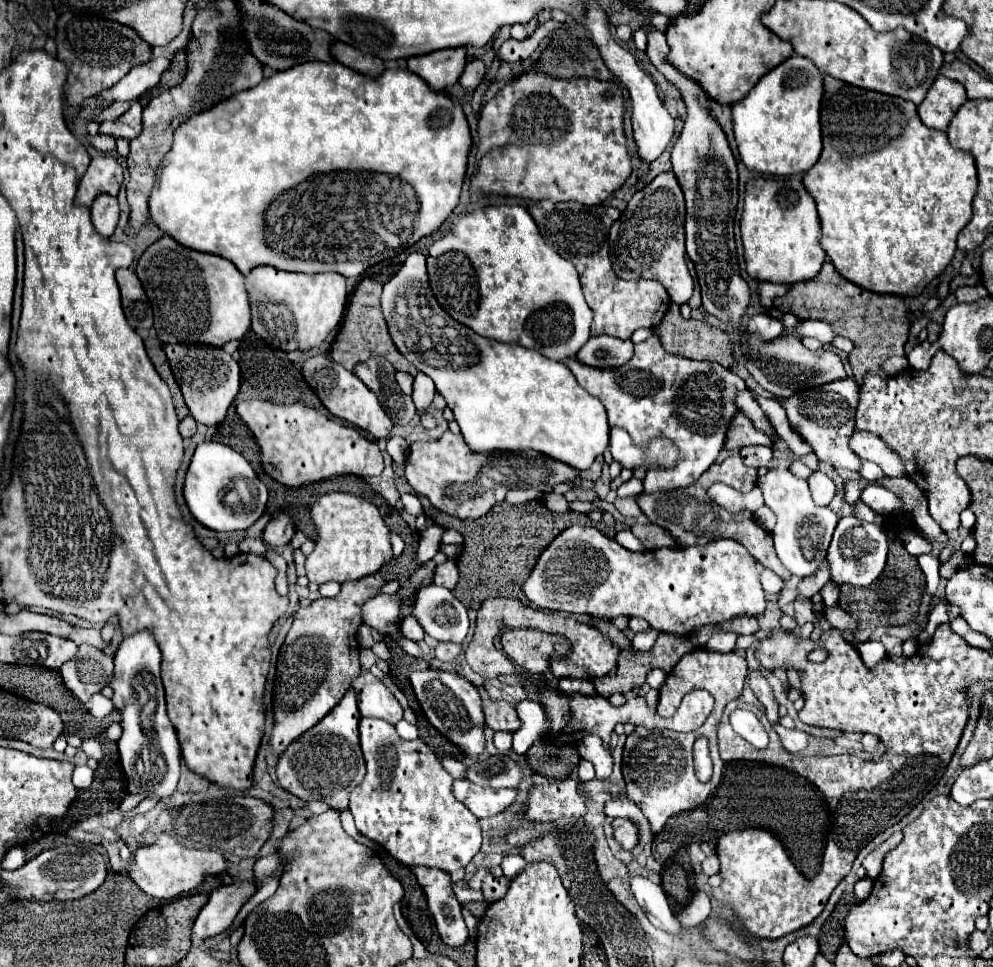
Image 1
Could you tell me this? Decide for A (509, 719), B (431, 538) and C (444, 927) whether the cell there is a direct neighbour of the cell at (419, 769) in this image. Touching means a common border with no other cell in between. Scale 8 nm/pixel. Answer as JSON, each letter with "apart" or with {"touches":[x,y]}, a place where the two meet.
{"A":"apart","B":"apart","C":{"touches":[431,868]}}

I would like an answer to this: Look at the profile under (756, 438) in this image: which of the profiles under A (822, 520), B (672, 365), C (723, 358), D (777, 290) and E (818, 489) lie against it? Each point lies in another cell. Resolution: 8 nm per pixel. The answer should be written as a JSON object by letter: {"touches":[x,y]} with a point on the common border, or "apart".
{"A":{"touches":[758,427]},"B":{"touches":[728,430]},"C":"apart","D":"apart","E":"apart"}

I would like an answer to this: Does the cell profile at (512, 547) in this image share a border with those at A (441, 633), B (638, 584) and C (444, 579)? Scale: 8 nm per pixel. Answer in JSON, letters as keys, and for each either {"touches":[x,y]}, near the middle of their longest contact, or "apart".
{"A":{"touches":[459,599]},"B":{"touches":[537,559]},"C":{"touches":[459,574]}}

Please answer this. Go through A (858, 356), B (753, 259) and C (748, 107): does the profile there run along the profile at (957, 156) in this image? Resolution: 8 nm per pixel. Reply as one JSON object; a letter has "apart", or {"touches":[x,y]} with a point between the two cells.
{"A":{"touches":[861,285]},"B":{"touches":[817,214]},"C":{"touches":[820,126]}}

